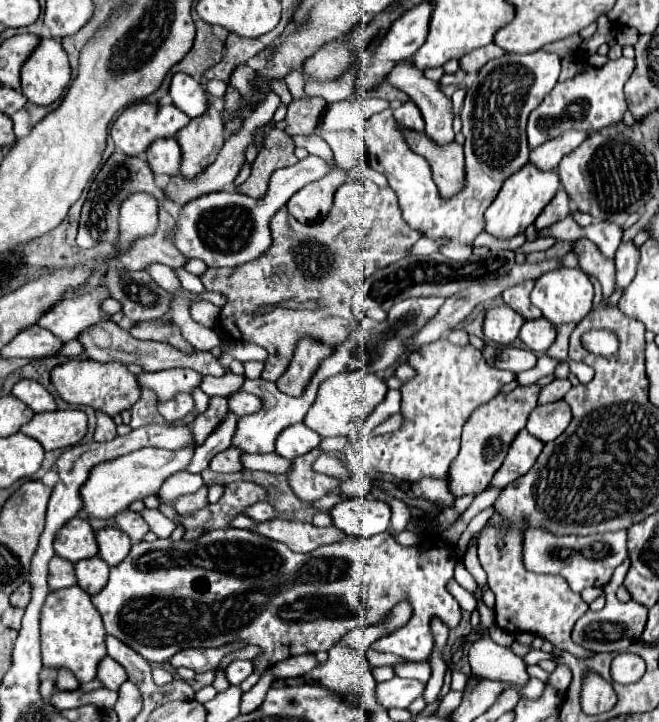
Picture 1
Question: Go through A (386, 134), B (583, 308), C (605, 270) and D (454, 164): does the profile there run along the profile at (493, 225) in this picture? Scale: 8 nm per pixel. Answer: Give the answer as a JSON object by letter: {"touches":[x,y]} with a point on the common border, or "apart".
{"A":{"touches":[498,192]},"B":"apart","C":"apart","D":"apart"}

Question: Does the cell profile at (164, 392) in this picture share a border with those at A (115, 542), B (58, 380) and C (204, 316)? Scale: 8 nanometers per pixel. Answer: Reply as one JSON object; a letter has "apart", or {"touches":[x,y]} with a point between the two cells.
{"A":"apart","B":{"touches":[138,383]},"C":"apart"}

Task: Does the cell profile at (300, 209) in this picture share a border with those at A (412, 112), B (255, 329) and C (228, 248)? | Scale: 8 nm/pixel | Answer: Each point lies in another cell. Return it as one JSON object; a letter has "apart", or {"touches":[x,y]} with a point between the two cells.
{"A":"apart","B":{"touches":[319,219]},"C":{"touches":[305,185]}}

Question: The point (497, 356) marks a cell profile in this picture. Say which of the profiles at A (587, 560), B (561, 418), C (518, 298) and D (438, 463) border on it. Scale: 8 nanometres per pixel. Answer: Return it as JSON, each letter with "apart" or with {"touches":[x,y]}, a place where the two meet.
{"A":"apart","B":"apart","C":"apart","D":{"touches":[493,365]}}

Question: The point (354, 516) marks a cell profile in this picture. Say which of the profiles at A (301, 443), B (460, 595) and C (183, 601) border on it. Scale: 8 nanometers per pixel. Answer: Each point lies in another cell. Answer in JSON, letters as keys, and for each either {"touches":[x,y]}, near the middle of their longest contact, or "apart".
{"A":"apart","B":"apart","C":{"touches":[366,537]}}

